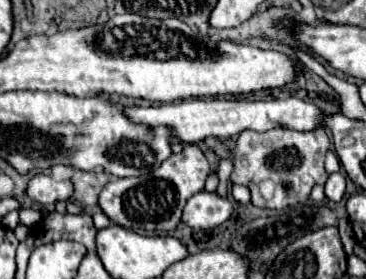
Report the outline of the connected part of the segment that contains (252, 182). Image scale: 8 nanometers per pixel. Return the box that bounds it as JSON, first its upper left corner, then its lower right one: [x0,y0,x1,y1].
[231,128,331,210]

